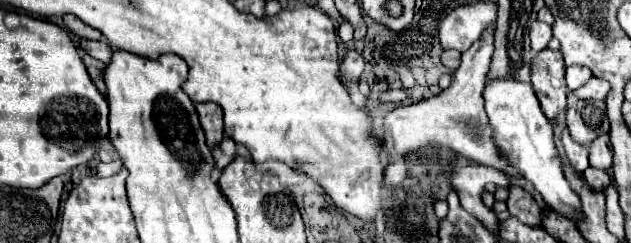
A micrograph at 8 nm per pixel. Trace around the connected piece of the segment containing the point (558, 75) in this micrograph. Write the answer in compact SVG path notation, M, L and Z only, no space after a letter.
M546 48L532 58L532 88L548 120L554 120L566 110L568 88L564 82L564 60L560 52Z

